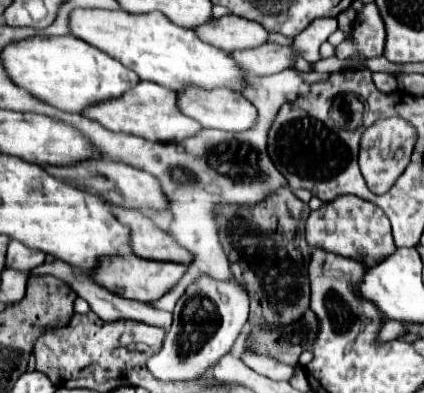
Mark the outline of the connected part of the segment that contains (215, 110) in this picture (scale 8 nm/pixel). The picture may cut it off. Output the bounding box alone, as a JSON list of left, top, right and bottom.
[179,88,257,132]

